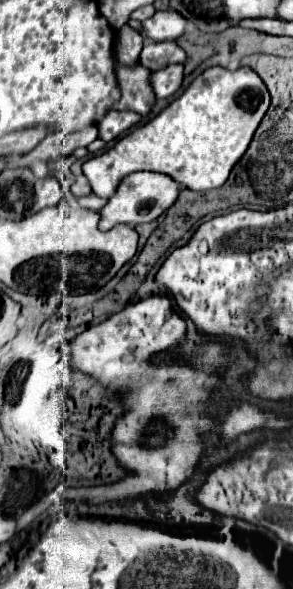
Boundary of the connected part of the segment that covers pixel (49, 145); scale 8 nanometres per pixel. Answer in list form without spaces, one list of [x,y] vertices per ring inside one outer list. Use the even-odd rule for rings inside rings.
[[[96,125],[86,127],[82,131],[74,133],[62,133],[56,131],[50,137],[46,137],[32,153],[30,159],[44,159],[44,161],[56,161],[58,157],[70,155],[76,147],[88,147],[92,141],[98,139],[98,129]]]

